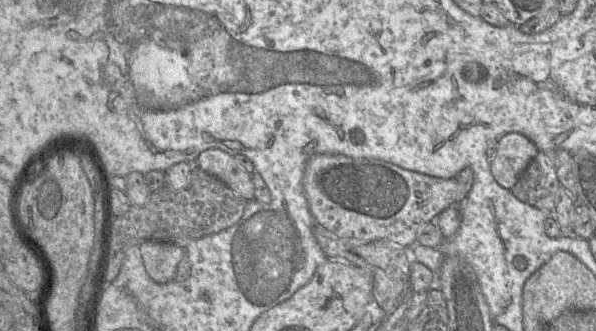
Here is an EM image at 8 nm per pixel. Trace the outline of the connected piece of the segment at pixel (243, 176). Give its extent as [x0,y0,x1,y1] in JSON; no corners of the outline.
[189,148,255,200]

